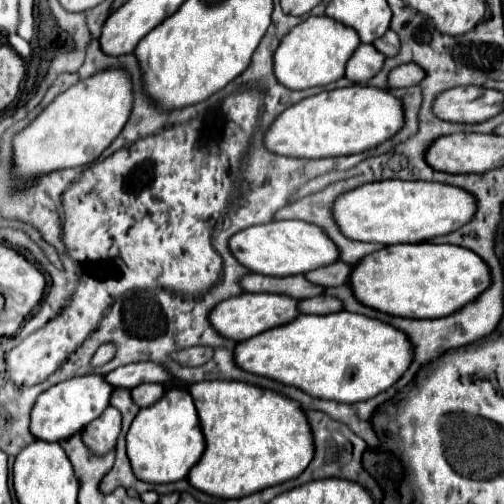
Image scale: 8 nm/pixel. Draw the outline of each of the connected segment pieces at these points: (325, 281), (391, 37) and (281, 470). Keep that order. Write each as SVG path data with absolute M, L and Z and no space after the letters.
M337 261L337 263L325 265L321 269L309 271L309 273L305 273L305 277L313 283L335 287L335 285L343 285L343 283L347 283L347 279L351 279L351 269L353 269L351 265L347 265L343 261Z
M389 29L383 37L379 37L377 41L373 41L373 45L385 53L387 57L395 57L399 53L399 47L401 47L401 41L397 37L397 33L393 33L393 29Z
M199 381L189 387L189 393L205 435L205 453L187 477L199 491L239 499L299 477L313 461L313 431L295 399L241 381Z

